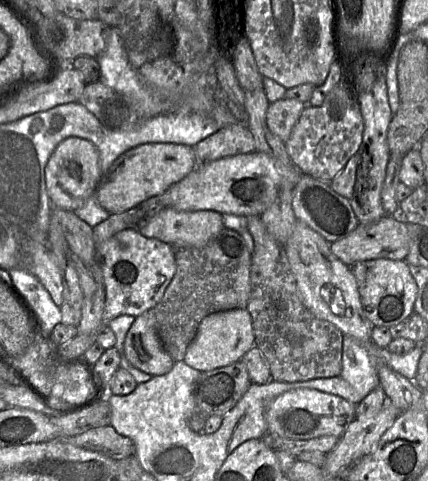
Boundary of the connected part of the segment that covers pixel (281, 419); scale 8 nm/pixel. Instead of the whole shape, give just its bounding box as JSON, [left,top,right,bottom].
[265,389,356,440]

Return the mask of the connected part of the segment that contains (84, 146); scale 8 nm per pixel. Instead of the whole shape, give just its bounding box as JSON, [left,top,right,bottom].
[45,137,103,211]

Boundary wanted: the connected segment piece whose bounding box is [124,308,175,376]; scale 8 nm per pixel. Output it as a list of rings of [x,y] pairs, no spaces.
[[[155,308],[135,318],[125,337],[124,352],[133,366],[152,376],[167,374],[173,368],[175,361],[163,347],[157,333]]]

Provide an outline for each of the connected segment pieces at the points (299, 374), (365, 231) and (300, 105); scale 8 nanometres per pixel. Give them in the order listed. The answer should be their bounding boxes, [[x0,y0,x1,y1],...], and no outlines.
[[246,216,343,382],[331,215,410,266],[267,99,307,142]]

